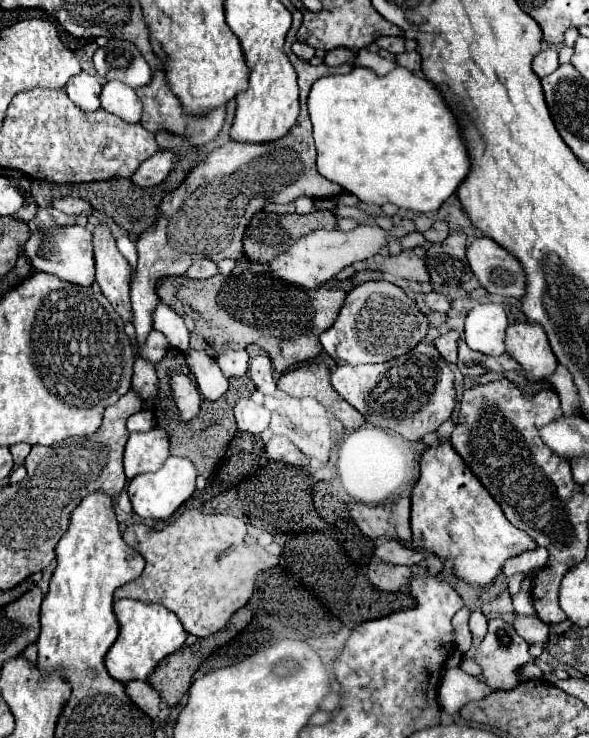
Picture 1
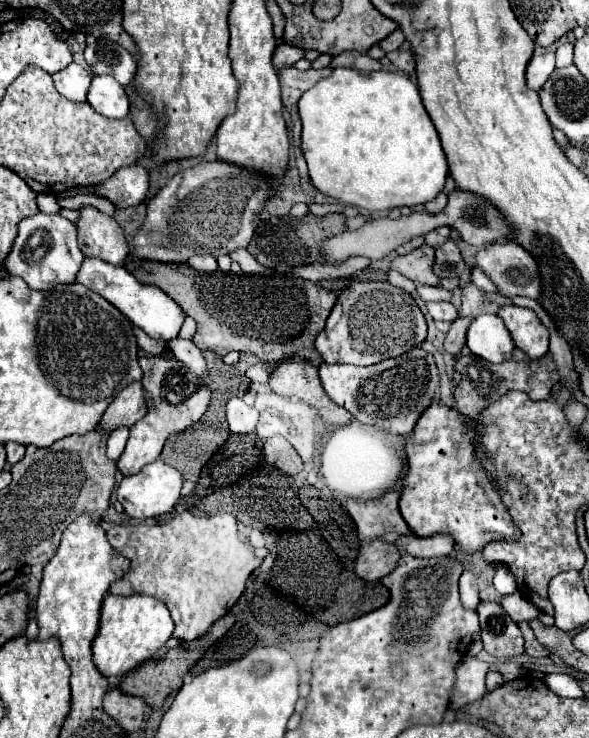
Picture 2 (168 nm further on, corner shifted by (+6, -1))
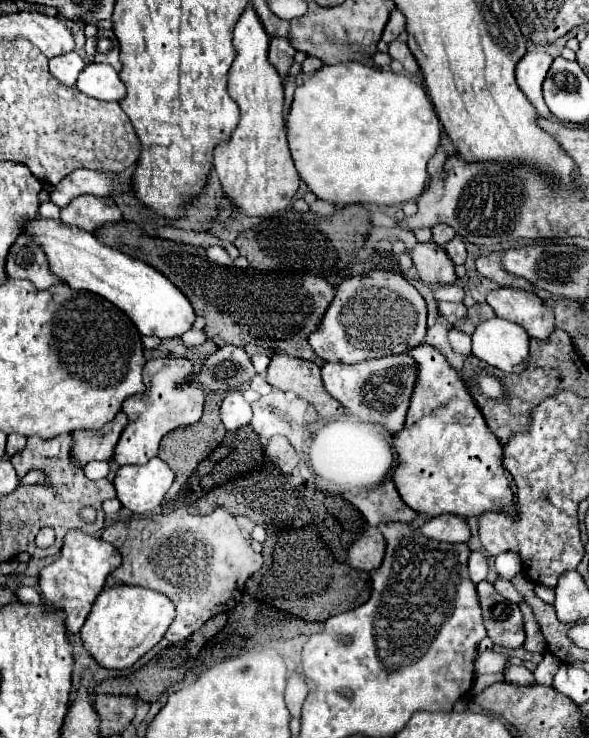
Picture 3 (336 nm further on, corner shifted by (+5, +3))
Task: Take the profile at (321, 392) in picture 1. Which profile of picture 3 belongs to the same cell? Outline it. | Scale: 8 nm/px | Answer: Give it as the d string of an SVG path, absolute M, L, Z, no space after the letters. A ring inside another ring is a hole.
M274 354L268 366L266 382L278 390L298 394L310 402L322 418L338 418L344 414L342 406L326 394L320 380L320 368L314 362L292 358L288 354Z

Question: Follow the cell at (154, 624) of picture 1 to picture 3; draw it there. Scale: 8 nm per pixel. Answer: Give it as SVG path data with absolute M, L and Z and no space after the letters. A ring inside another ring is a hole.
M114 586L104 588L96 598L92 612L80 630L80 638L88 654L102 668L122 670L130 668L138 658L154 648L162 640L162 632L166 632L166 622L172 620L174 604L168 596L138 586Z

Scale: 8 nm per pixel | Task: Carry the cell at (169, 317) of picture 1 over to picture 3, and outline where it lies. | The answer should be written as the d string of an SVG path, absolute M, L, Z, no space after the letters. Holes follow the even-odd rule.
M36 216L24 222L22 232L44 250L54 276L70 284L74 290L88 290L112 302L128 314L142 336L158 336L164 340L182 336L192 328L196 314L190 300L150 264L130 258L120 250L102 244L94 234L60 220Z

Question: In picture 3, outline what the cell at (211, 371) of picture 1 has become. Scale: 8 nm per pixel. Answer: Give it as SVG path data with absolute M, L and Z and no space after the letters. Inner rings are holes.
M188 330L186 334L182 334L182 340L186 342L186 346L198 346L206 340L206 332L204 330Z

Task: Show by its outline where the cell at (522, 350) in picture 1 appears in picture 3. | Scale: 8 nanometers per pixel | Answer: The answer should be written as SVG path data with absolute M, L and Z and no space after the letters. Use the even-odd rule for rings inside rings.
M498 288L486 296L496 316L520 324L528 336L546 340L554 330L554 310L536 294L516 288Z

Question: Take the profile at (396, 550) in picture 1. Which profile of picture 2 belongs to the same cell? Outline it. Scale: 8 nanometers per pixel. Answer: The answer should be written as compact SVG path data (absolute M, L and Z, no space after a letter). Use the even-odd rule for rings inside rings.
M413 534L409 536L401 536L395 546L401 552L407 552L415 558L433 558L433 556L447 556L453 552L453 542L449 542L449 538L445 536L433 536L433 538L415 538Z

